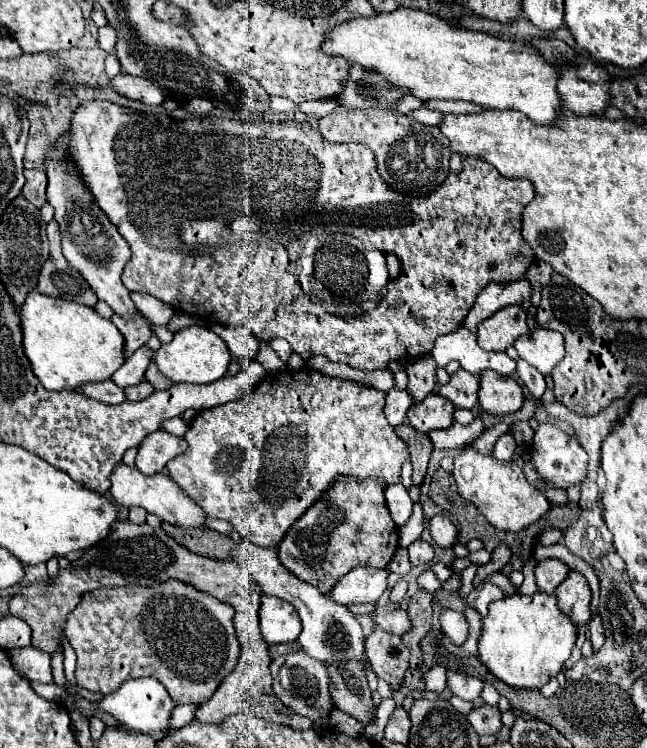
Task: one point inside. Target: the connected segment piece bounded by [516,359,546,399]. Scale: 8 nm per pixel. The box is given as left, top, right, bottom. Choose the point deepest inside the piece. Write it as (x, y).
(533, 381)

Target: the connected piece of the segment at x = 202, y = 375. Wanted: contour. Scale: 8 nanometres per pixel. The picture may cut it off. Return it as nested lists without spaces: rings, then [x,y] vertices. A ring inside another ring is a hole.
[[[190,325],[180,329],[168,345],[162,345],[154,355],[154,361],[160,373],[172,383],[212,383],[226,373],[232,359],[226,343],[214,331],[202,325]]]

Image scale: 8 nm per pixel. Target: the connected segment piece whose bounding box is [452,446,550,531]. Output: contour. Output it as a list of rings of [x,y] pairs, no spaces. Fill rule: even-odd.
[[[472,446],[465,447],[460,454],[454,459],[452,471],[458,493],[474,503],[494,527],[504,531],[522,531],[550,509],[550,501],[542,491],[532,491],[532,485],[516,463],[494,461],[494,455],[480,455]]]

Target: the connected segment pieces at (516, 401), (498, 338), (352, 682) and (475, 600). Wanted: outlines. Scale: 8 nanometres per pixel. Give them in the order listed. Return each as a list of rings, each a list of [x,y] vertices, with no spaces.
[[[486,371],[480,377],[480,407],[490,415],[510,415],[524,405],[522,387],[506,375]]]
[[[508,305],[484,319],[478,325],[478,333],[484,333],[486,351],[506,351],[518,337],[528,333],[526,311],[520,305]]]
[[[348,661],[348,665],[326,665],[330,677],[330,695],[336,707],[362,725],[372,723],[372,693],[368,689],[366,673],[358,661]]]
[[[484,583],[484,585],[478,585],[478,587],[472,589],[472,593],[466,597],[466,605],[472,607],[472,609],[476,609],[480,613],[480,617],[486,617],[488,605],[492,601],[502,599],[502,597],[504,597],[504,593],[498,587],[490,585],[490,583]]]

